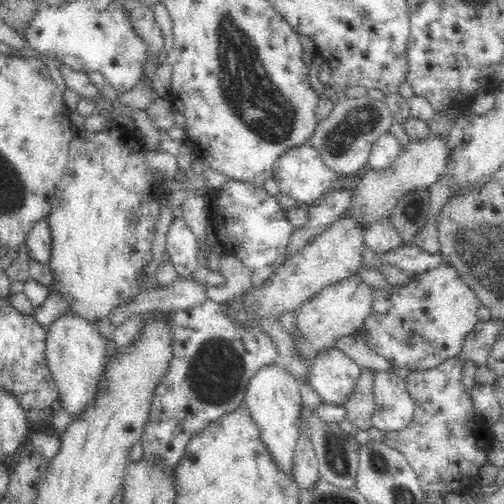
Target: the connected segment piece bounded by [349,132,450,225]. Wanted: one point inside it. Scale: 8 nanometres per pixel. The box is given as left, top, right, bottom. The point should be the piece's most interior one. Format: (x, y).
(421, 162)

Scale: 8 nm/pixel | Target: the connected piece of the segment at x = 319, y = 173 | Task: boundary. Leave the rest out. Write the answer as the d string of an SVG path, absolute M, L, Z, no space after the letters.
M309 143L298 144L289 148L276 160L273 178L279 186L279 192L287 194L298 204L312 204L322 195L332 190L338 183L338 176L323 162L319 152Z

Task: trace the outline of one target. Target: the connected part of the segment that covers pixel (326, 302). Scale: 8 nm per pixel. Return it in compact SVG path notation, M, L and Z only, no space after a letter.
M356 274L341 280L339 283L323 288L312 298L300 305L294 312L294 329L292 330L292 344L299 358L310 368L316 356L327 348L332 348L338 338L351 338L359 330L364 318L370 314L372 308L372 287L360 283Z

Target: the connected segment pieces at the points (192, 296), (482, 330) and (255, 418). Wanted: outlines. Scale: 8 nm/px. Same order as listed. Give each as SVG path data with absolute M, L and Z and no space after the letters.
M180 275L169 285L150 288L129 300L112 314L111 322L118 325L134 314L145 314L152 310L171 312L192 308L194 304L206 300L205 287L192 277Z
M491 318L488 321L479 320L474 326L474 330L470 330L460 346L457 358L462 362L473 362L477 367L486 365L490 348L496 340L498 328L502 326L502 320Z
M281 364L267 365L250 380L245 402L252 421L259 429L260 439L272 455L278 471L294 479L294 451L299 436L300 414L304 408L296 378L289 374Z

